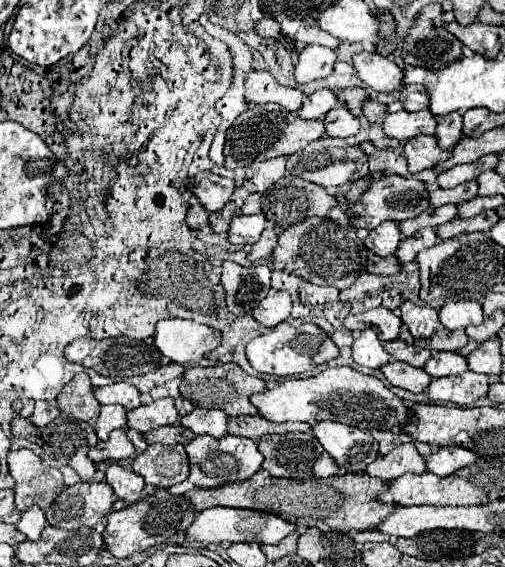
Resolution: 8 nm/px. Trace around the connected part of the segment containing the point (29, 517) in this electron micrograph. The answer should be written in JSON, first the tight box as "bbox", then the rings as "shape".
{"bbox":[16,505,46,541],"shape":[[[32,505],[28,511],[24,511],[20,523],[16,525],[16,529],[18,529],[20,533],[24,533],[30,541],[40,539],[40,533],[44,531],[44,527],[46,527],[46,515],[44,515],[44,511],[42,511],[40,507],[36,507],[36,505]]]}

